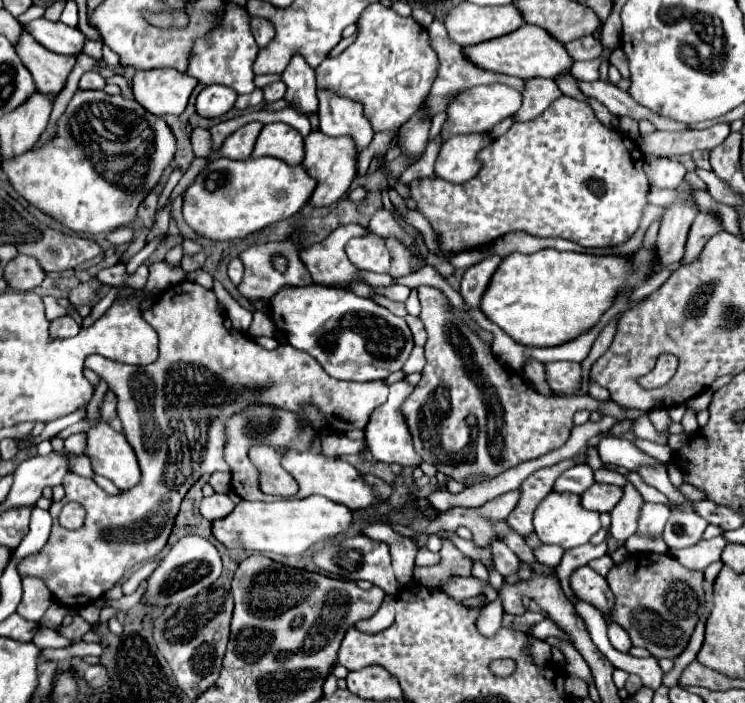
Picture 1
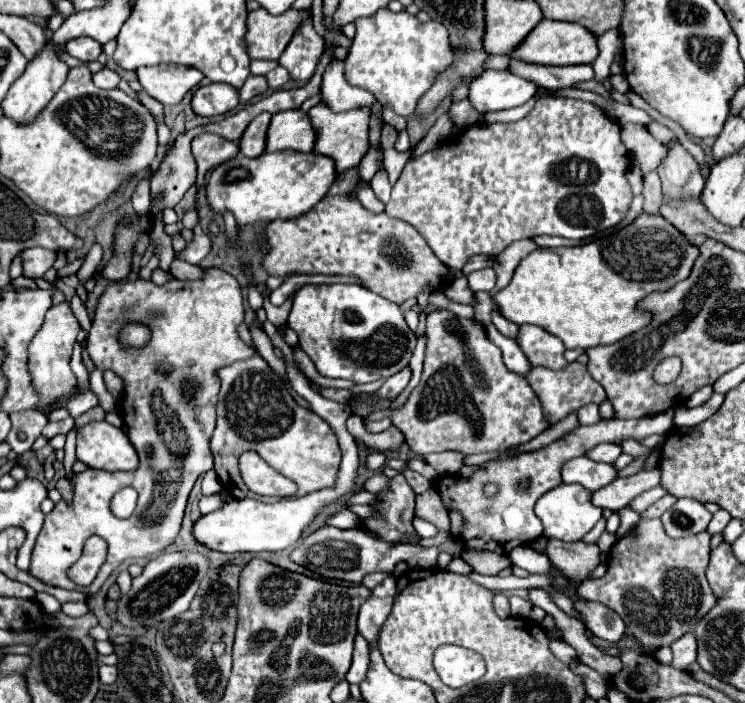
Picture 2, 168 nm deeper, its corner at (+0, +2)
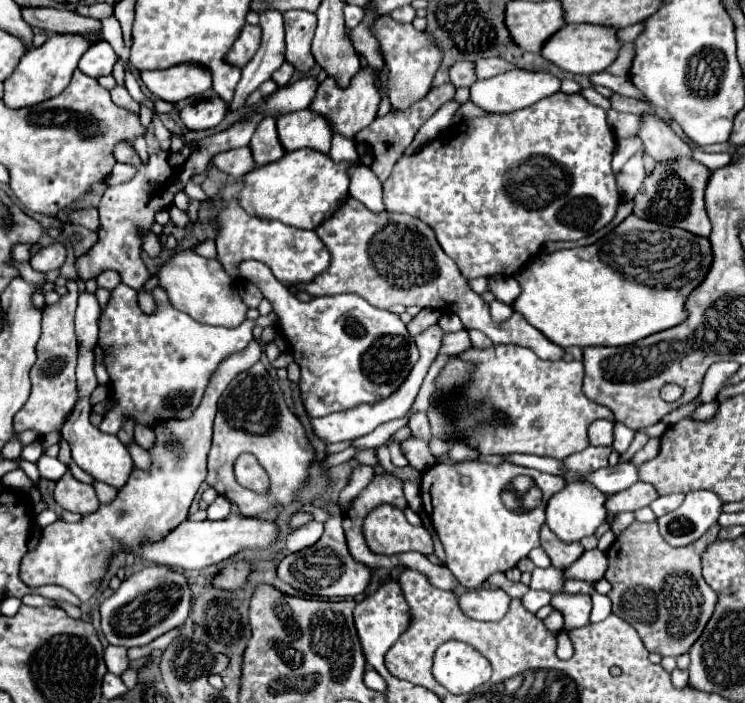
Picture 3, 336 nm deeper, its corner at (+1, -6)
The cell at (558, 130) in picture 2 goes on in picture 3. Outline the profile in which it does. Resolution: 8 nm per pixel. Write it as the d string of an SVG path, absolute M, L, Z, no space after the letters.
M559 91L509 115L459 121L419 153L411 157L403 155L383 185L383 203L391 213L405 213L427 223L465 279L493 277L499 273L513 275L543 243L579 241L613 221L621 203L617 179L611 169L613 151L615 133L607 125L605 111L591 105L585 97Z

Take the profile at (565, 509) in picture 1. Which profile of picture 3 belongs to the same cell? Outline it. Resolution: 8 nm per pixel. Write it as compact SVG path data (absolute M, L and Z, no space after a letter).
M573 481L567 483L559 493L555 493L549 503L547 503L547 527L563 541L563 543L573 543L581 541L587 535L593 535L595 529L607 519L607 511L603 507L607 495L597 491L591 483L587 481Z

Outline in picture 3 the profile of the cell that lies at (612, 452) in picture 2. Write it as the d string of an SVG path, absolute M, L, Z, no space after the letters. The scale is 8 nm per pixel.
M585 447L583 451L569 455L565 459L565 467L567 467L567 481L573 481L579 471L587 473L587 471L595 471L601 467L607 467L607 459L609 459L611 449L609 447Z

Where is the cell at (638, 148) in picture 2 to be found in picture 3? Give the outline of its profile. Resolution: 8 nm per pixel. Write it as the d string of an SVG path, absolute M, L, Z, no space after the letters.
M637 151L629 163L623 167L621 175L617 177L617 187L619 193L623 195L623 199L633 199L645 179L645 167L643 167L643 151Z

